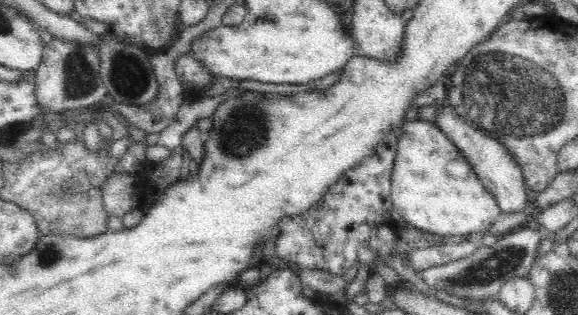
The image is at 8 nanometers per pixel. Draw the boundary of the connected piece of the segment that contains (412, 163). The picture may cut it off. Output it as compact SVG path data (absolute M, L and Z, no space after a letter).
M416 119L404 121L395 134L398 136L398 147L391 180L391 202L395 212L418 231L439 235L441 238L455 236L461 239L466 235L487 232L488 227L502 214L498 202L485 190L470 163L444 132L431 120Z

